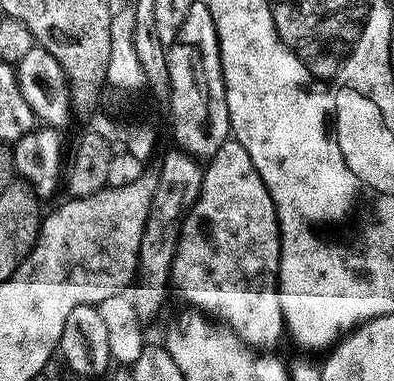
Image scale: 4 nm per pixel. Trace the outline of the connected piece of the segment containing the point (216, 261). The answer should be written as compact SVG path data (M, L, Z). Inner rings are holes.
M228 138L205 164L200 197L182 226L170 270L173 290L178 290L184 302L199 307L199 312L223 319L223 324L255 352L273 352L282 335L284 339L286 326L278 292L281 252L278 209L256 173L248 149Z

